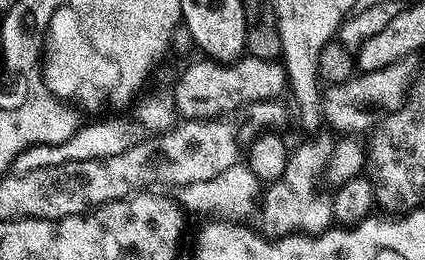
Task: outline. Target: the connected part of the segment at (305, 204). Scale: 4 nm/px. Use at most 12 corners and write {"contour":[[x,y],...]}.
{"contour":[[332,138],[290,150],[257,209],[264,237],[317,237],[331,202],[315,190]]}

